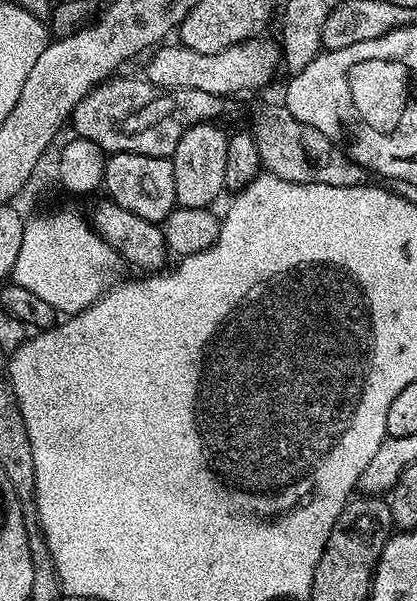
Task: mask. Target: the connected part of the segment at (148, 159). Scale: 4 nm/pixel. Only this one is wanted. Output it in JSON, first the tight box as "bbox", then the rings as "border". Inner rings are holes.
{"bbox":[104,153,176,223],"border":[[[111,153],[105,158],[104,189],[110,192],[107,193],[109,200],[124,207],[124,211],[132,211],[132,215],[140,215],[140,219],[161,223],[176,207],[173,160],[135,153]]]}

